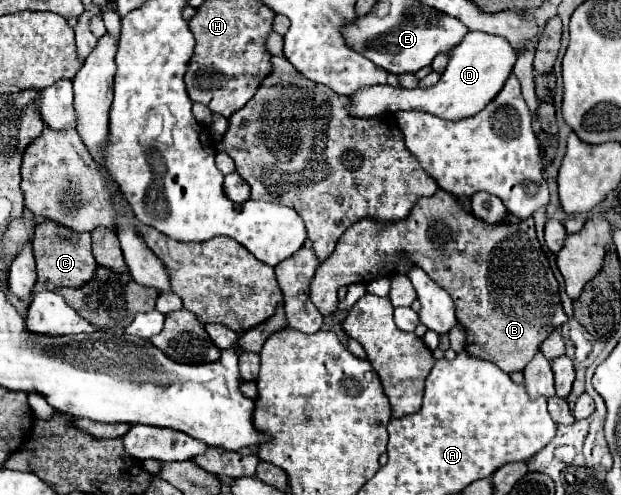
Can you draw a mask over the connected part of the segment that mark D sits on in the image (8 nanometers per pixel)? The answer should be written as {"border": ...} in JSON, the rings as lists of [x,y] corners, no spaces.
{"border":[[[467,32],[459,46],[451,52],[449,64],[441,74],[441,80],[433,88],[395,88],[389,84],[383,86],[363,86],[357,94],[349,96],[349,114],[355,118],[375,118],[385,112],[399,112],[399,110],[423,110],[435,114],[445,120],[459,120],[477,114],[489,98],[493,98],[505,80],[509,78],[517,52],[515,48],[501,36],[491,36],[485,32]]]}

